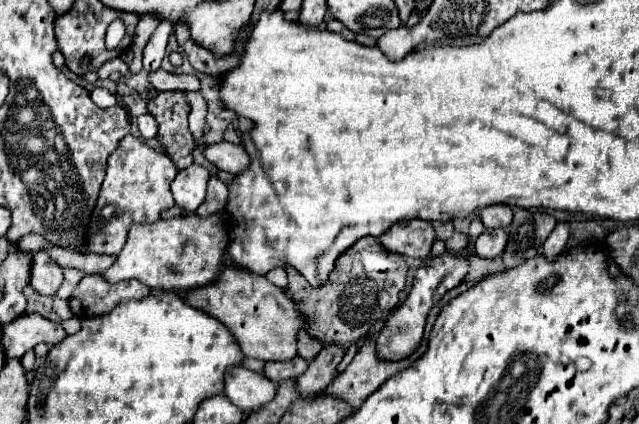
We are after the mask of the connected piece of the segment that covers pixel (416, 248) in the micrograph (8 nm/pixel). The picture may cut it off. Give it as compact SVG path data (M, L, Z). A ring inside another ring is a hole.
M410 219L410 221L394 223L394 227L390 227L390 231L386 231L386 233L382 233L378 237L378 241L388 251L408 255L414 259L424 259L432 249L434 237L436 235L434 235L430 221Z

